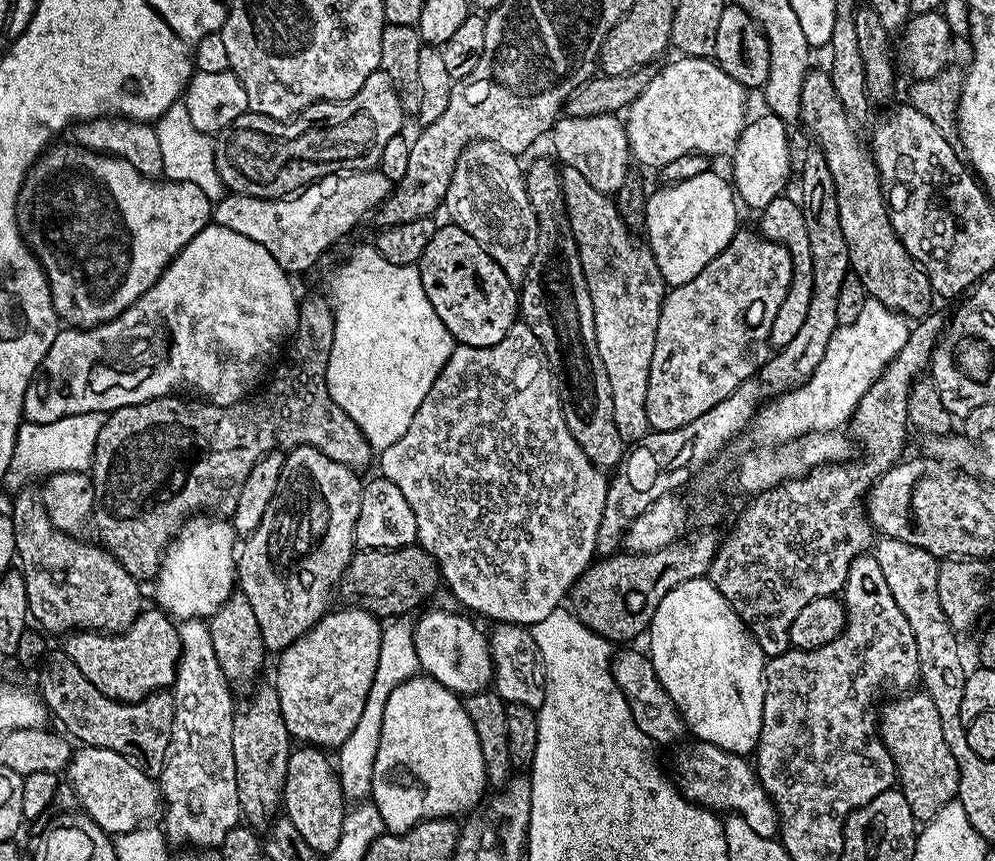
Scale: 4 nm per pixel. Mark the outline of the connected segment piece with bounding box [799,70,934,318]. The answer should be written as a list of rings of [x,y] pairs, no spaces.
[[[809,70],[802,82],[802,102],[800,103],[801,125],[808,127],[808,132],[813,136],[815,147],[826,158],[826,166],[830,166],[830,174],[834,178],[836,197],[838,198],[838,218],[842,218],[842,234],[846,234],[846,246],[848,247],[848,263],[851,271],[858,278],[862,278],[862,286],[866,286],[869,297],[882,306],[893,308],[905,318],[923,318],[933,311],[932,300],[934,293],[928,275],[924,269],[916,263],[916,260],[906,246],[894,234],[894,226],[890,222],[888,204],[884,201],[884,187],[880,185],[880,175],[876,169],[876,163],[872,157],[869,145],[860,141],[856,133],[857,125],[842,110],[842,102],[838,102],[838,93],[834,91],[834,82],[827,71],[816,72]]]

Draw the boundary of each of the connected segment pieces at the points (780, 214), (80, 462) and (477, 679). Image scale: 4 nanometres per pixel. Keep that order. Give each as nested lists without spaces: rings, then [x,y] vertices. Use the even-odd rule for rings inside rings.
[[[788,194],[778,195],[763,211],[759,213],[760,225],[758,231],[765,240],[772,240],[775,244],[781,244],[792,256],[792,284],[788,287],[786,302],[778,306],[778,315],[770,326],[769,345],[779,350],[790,346],[790,341],[798,335],[798,329],[802,327],[802,321],[806,319],[806,313],[810,307],[810,294],[814,294],[814,265],[810,258],[810,238],[806,231],[806,218],[799,203],[792,200]]]
[[[98,412],[71,415],[50,423],[23,421],[16,432],[15,444],[3,483],[16,492],[27,487],[28,480],[45,477],[55,472],[88,472],[91,469],[93,452],[105,417]]]
[[[428,612],[417,624],[414,624],[412,645],[416,648],[421,669],[432,679],[446,686],[450,691],[467,698],[475,692],[485,691],[493,683],[493,665],[489,637],[479,632],[467,615],[458,616],[454,612]]]

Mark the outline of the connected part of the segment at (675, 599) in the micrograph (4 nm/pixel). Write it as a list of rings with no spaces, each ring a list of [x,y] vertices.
[[[699,576],[682,582],[658,602],[652,627],[646,633],[647,651],[657,672],[658,682],[673,700],[684,719],[687,731],[696,735],[697,741],[713,744],[727,752],[742,757],[755,753],[762,730],[764,705],[764,665],[766,657],[758,642],[742,622],[742,618],[722,598],[711,580]]]

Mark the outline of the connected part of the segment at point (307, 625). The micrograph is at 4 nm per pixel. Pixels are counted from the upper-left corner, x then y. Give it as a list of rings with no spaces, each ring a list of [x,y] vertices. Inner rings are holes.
[[[301,444],[284,457],[278,490],[262,514],[262,522],[243,541],[236,561],[239,591],[246,594],[250,610],[258,618],[262,642],[269,653],[279,654],[302,638],[330,611],[328,595],[339,585],[340,576],[352,561],[356,544],[356,523],[360,509],[362,480],[342,462],[334,462],[322,450]]]

